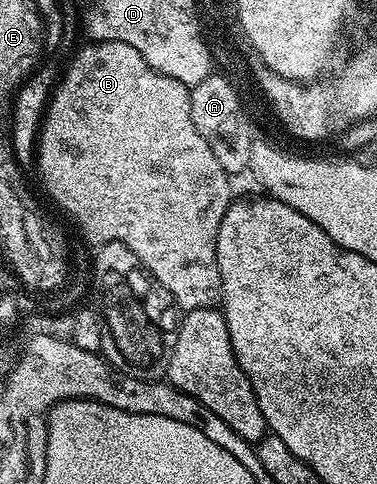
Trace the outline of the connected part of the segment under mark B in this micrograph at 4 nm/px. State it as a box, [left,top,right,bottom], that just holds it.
[36,41,232,312]

